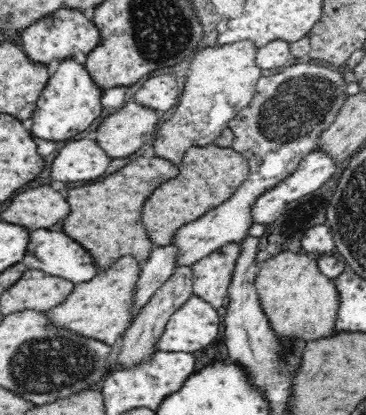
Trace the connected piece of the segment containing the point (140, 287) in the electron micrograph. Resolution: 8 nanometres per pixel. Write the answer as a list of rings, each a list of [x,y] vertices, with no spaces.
[[[169,245],[166,247],[153,247],[149,258],[145,260],[140,266],[139,270],[139,280],[137,280],[137,284],[135,284],[135,298],[133,298],[133,318],[131,318],[131,322],[134,321],[134,318],[137,316],[138,312],[143,308],[144,304],[149,302],[149,299],[167,282],[167,279],[171,274],[175,274],[175,270],[177,270],[177,247],[175,245]]]

